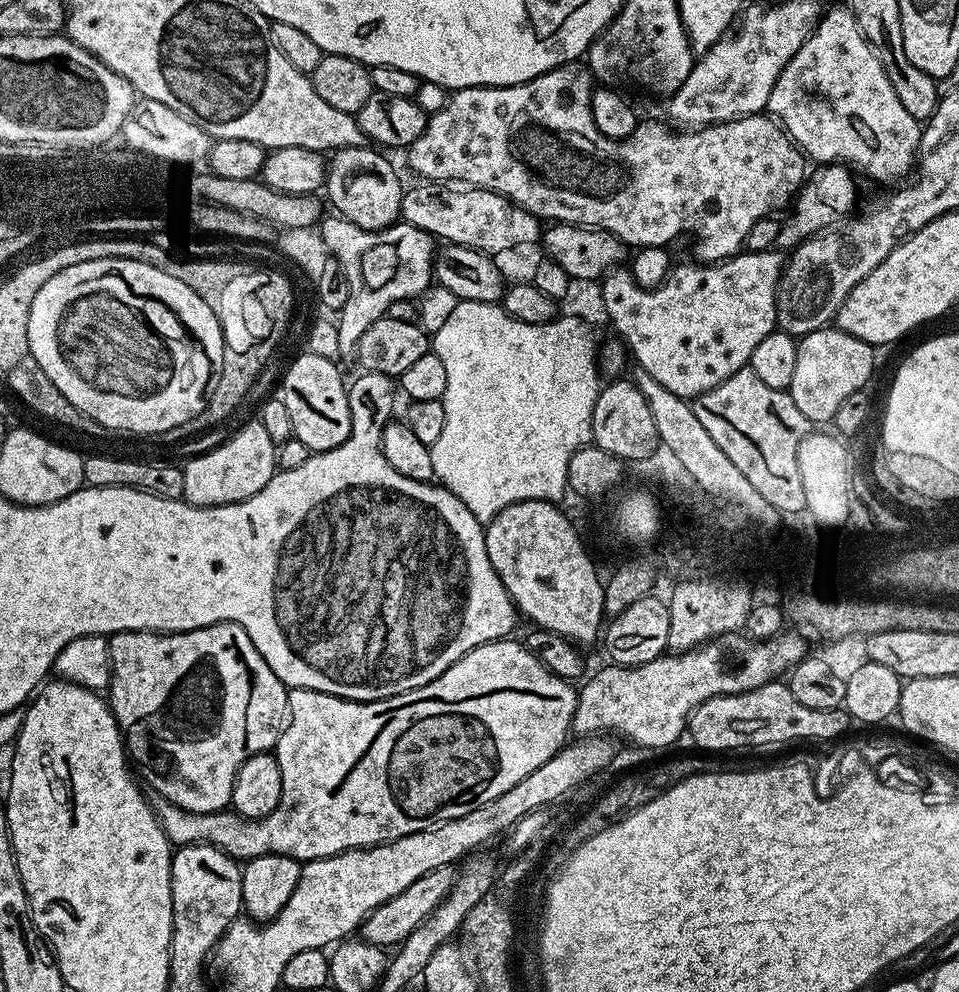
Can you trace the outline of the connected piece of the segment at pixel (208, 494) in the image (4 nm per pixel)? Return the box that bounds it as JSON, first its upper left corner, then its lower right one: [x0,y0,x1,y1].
[184,422,278,508]

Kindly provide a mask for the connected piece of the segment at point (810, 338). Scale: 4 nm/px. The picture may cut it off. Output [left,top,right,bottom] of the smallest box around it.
[790,326,876,422]

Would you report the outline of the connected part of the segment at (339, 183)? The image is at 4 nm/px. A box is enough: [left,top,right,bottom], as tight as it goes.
[326,146,406,232]

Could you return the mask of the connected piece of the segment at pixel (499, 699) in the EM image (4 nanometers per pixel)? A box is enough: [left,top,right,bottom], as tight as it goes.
[150,638,577,862]

